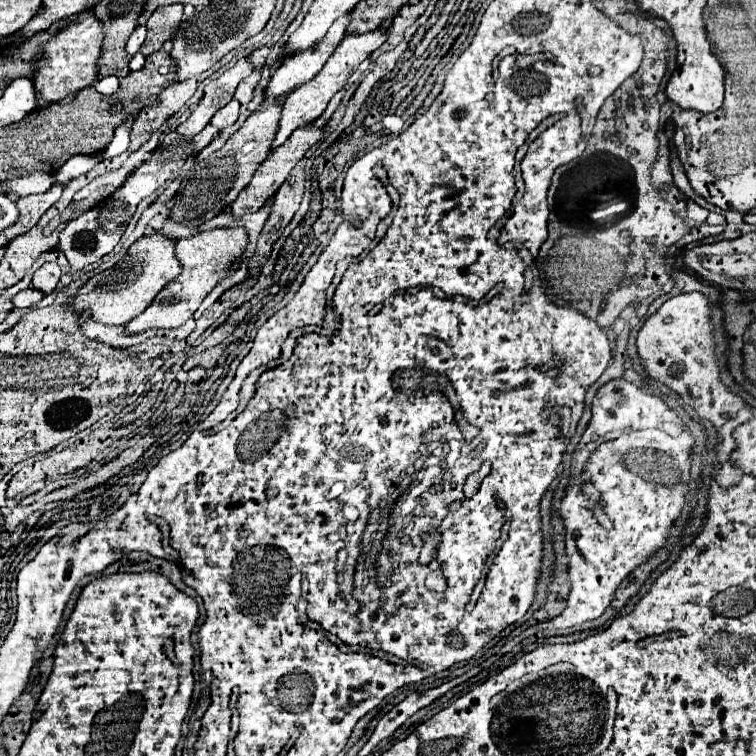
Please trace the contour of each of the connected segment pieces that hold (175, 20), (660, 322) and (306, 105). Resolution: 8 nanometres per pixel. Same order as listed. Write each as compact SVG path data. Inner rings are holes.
M168 5L162 9L156 9L146 23L148 29L148 37L140 47L140 53L144 57L148 57L150 53L158 51L162 47L162 43L166 39L170 39L174 35L174 31L180 25L180 17L182 17L182 5Z
M682 293L668 299L654 315L644 321L636 337L636 347L648 377L676 391L688 407L694 407L700 419L710 421L714 426L722 426L722 423L726 423L724 413L736 417L736 413L744 407L742 399L738 399L720 383L706 295Z
M378 27L376 31L364 33L364 35L344 37L344 39L342 39L342 45L338 45L338 49L334 51L334 57L330 57L330 61L326 61L322 73L318 73L312 81L304 83L302 87L298 87L296 91L292 91L292 93L284 99L284 103L282 103L282 115L280 115L280 123L278 123L278 131L276 131L276 137L274 137L274 141L272 141L272 149L280 147L298 127L308 125L308 123L312 123L314 119L318 119L318 117L324 113L324 109L326 109L328 101L332 99L332 95L346 85L348 77L358 69L358 65L360 65L374 49L378 49L378 47L384 43L384 39L386 39L386 31L384 31L382 27Z

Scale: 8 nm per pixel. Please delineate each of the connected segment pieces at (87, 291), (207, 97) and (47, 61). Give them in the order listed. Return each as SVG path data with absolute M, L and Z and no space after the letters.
M154 231L152 235L132 243L126 255L112 269L90 277L88 283L78 289L72 309L76 313L90 313L90 319L102 325L126 325L130 319L142 313L154 299L154 293L178 277L178 273L180 263L174 257L174 241L166 239L160 231Z
M242 57L236 61L234 67L224 71L220 77L208 81L202 101L194 107L190 117L176 127L176 133L184 137L194 137L198 131L202 131L206 123L212 119L212 115L234 97L238 83L244 77L248 77L252 71L254 71L254 65L246 57Z
M92 11L80 13L72 23L68 23L58 37L50 39L50 43L44 45L44 55L40 59L40 65L36 69L34 85L38 91L38 105L50 105L60 99L64 99L70 93L78 93L84 87L90 87L96 83L96 61L100 57L100 47L102 47L102 29L98 19L94 17Z

